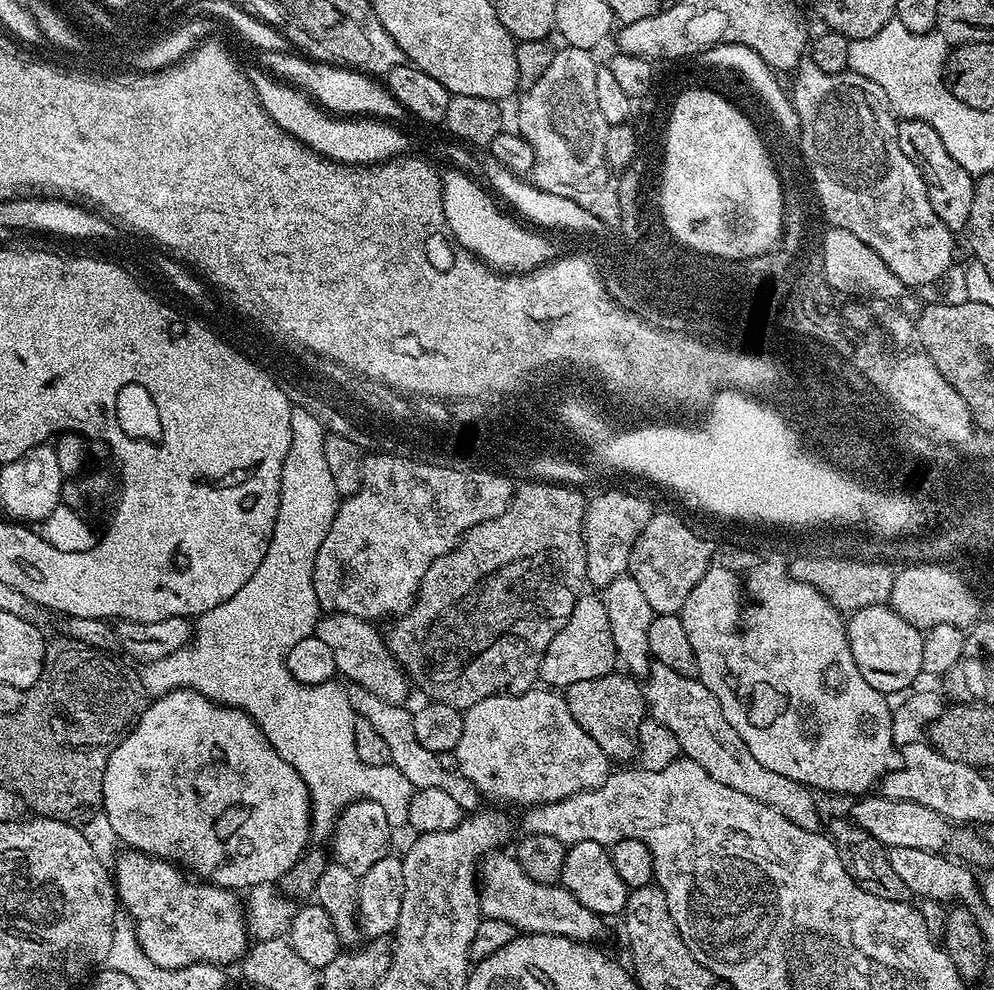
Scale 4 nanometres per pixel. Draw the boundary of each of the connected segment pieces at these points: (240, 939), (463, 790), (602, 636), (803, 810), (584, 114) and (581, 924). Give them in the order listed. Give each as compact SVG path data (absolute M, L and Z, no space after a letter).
M135 850L122 852L114 860L116 899L119 907L128 911L125 913L135 927L142 954L146 954L154 966L229 966L243 960L250 947L250 933L241 897L239 900L233 889L189 878L177 865L158 856Z
M355 686L349 687L346 695L357 717L370 722L370 726L374 726L374 730L378 730L380 737L386 741L392 767L406 774L406 778L410 778L413 789L446 790L446 794L450 794L450 798L454 798L454 802L458 802L458 806L468 812L481 807L482 797L474 782L470 782L470 778L466 778L458 770L454 772L446 770L446 766L442 766L439 755L433 749L422 746L418 738L414 738L412 712L404 704L391 704L378 698L370 690Z
M584 594L577 600L566 626L562 626L554 642L550 642L542 658L539 679L553 689L563 690L574 682L583 682L586 678L602 678L602 674L610 674L617 664L614 637L604 601L599 595Z
M653 663L642 687L647 715L673 731L681 753L687 759L698 762L698 766L702 766L710 778L718 778L722 786L730 786L738 790L738 794L746 794L758 802L769 804L804 830L814 832L821 827L820 812L811 800L813 789L807 784L794 782L794 778L786 778L786 774L766 770L766 766L762 766L762 762L750 754L750 746L738 738L738 730L726 722L720 700L706 690L699 678L674 674L674 670Z
M561 47L555 53L552 63L538 82L526 88L516 108L515 131L529 144L532 152L530 180L536 187L546 190L546 194L558 194L558 198L570 198L578 206L590 210L602 222L615 221L620 214L619 198L616 194L600 196L608 184L610 169L606 162L606 130L608 122L598 108L595 89L595 72L598 61L586 48Z
M497 850L488 853L478 868L478 887L480 889L480 914L484 918L498 918L510 922L524 934L550 934L565 936L571 940L596 942L604 932L605 917L594 910L588 910L559 883L543 884L534 882L522 870L515 855Z

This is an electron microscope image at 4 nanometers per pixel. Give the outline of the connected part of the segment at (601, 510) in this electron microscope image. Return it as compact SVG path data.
M600 492L587 501L584 509L584 545L586 546L587 583L603 590L629 571L632 547L641 530L654 515L654 507L644 496L632 492Z

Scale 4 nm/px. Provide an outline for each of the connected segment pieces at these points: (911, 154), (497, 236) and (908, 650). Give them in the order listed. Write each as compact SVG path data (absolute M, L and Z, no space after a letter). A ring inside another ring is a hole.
M908 122L903 125L898 146L902 149L902 154L910 158L918 166L922 178L926 182L926 194L930 198L930 206L942 222L953 234L960 234L968 227L970 218L970 206L974 203L974 190L976 180L954 158L950 155L950 150L946 150L946 145L942 142L942 137L938 135L938 130L929 124L919 122Z
M445 171L442 176L442 210L446 214L452 236L467 252L493 269L503 270L508 274L531 272L532 269L557 259L555 246L546 237L539 236L544 234L525 226L519 219L511 220L507 216L509 213L493 199L483 183L477 182L467 171L449 171Z
M887 603L871 604L847 617L848 645L850 654L866 682L874 690L885 694L900 692L904 694L922 676L922 646L924 632L915 628L902 614L898 614Z

